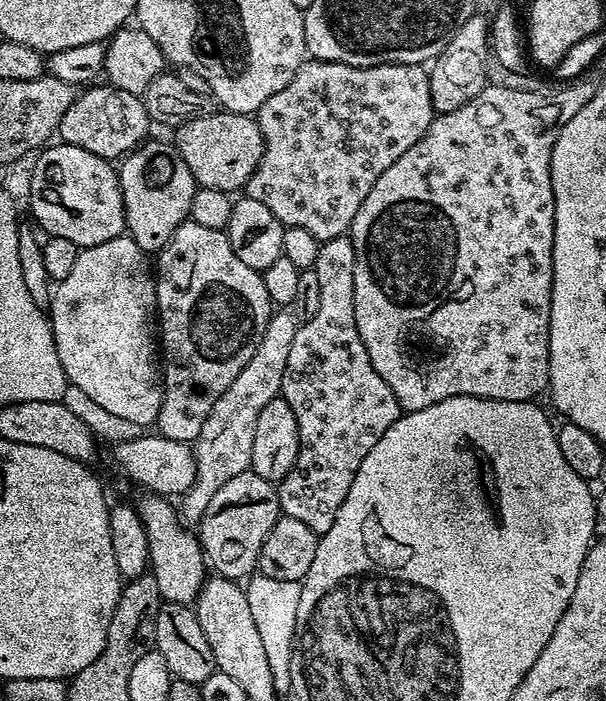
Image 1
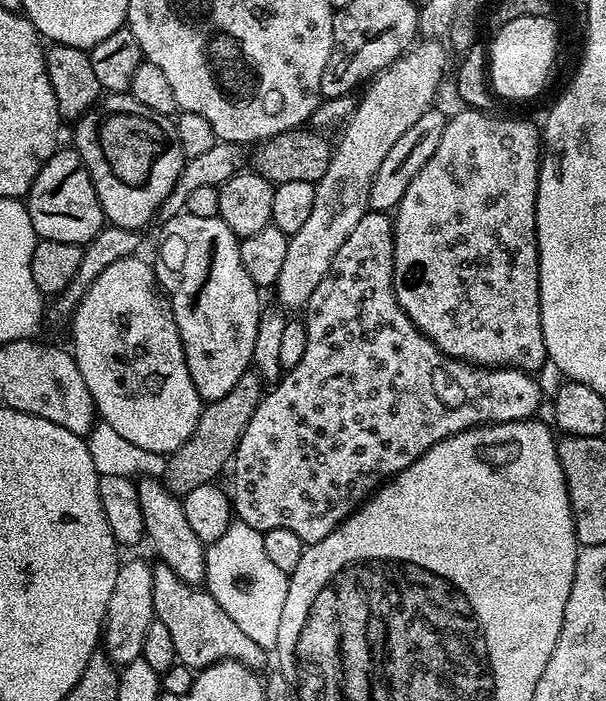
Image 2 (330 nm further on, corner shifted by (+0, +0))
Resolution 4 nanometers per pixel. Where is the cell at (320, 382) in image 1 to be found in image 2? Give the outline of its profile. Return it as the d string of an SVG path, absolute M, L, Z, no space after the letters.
M368 211L366 215L350 230L350 238L342 242L338 254L334 254L334 262L330 262L330 270L326 270L326 278L318 282L314 294L310 294L306 305L306 354L302 354L302 362L298 366L287 369L278 382L271 385L270 391L254 410L246 430L236 447L236 454L230 464L232 472L232 488L230 499L234 509L235 519L246 522L246 526L254 526L259 532L270 530L294 530L298 538L305 545L317 544L326 534L330 534L339 524L351 516L365 500L371 497L377 488L381 487L389 478L397 476L406 466L410 466L426 450L430 450L438 442L448 436L465 432L471 428L478 428L481 424L501 424L515 420L531 420L540 408L540 388L536 385L535 375L523 372L521 368L505 366L502 368L486 368L479 364L470 364L467 360L455 360L446 356L430 342L410 322L410 318L402 310L396 300L394 282L392 281L392 267L394 266L394 230L393 217L387 212Z

